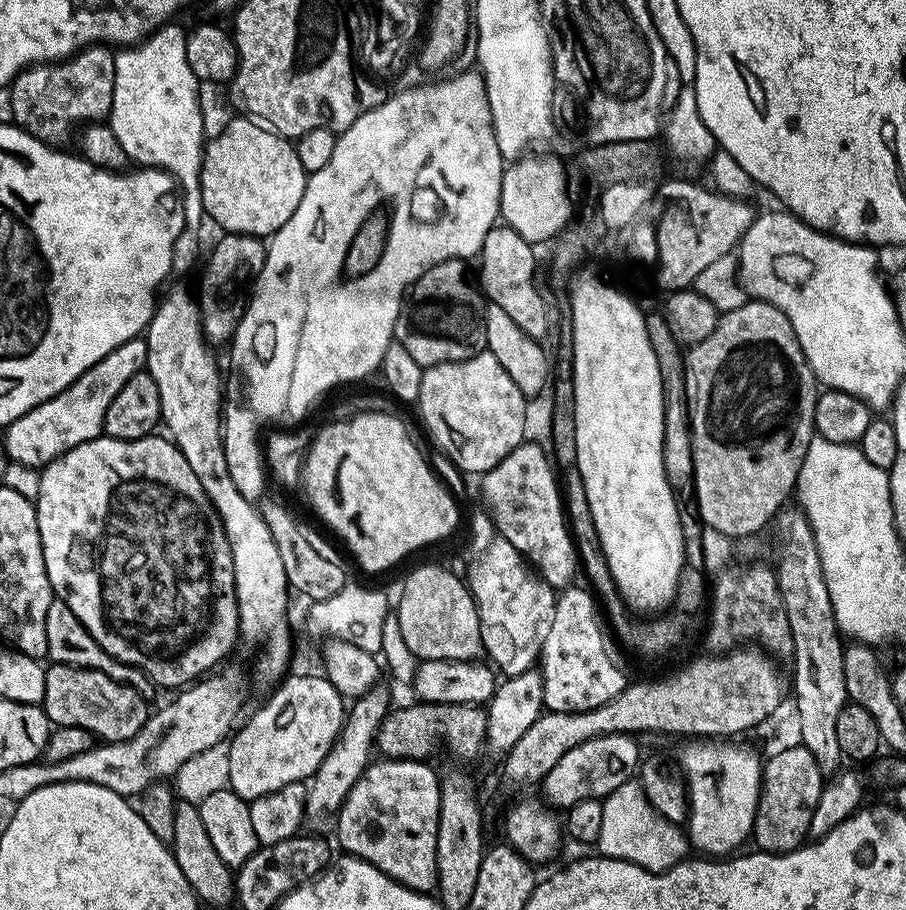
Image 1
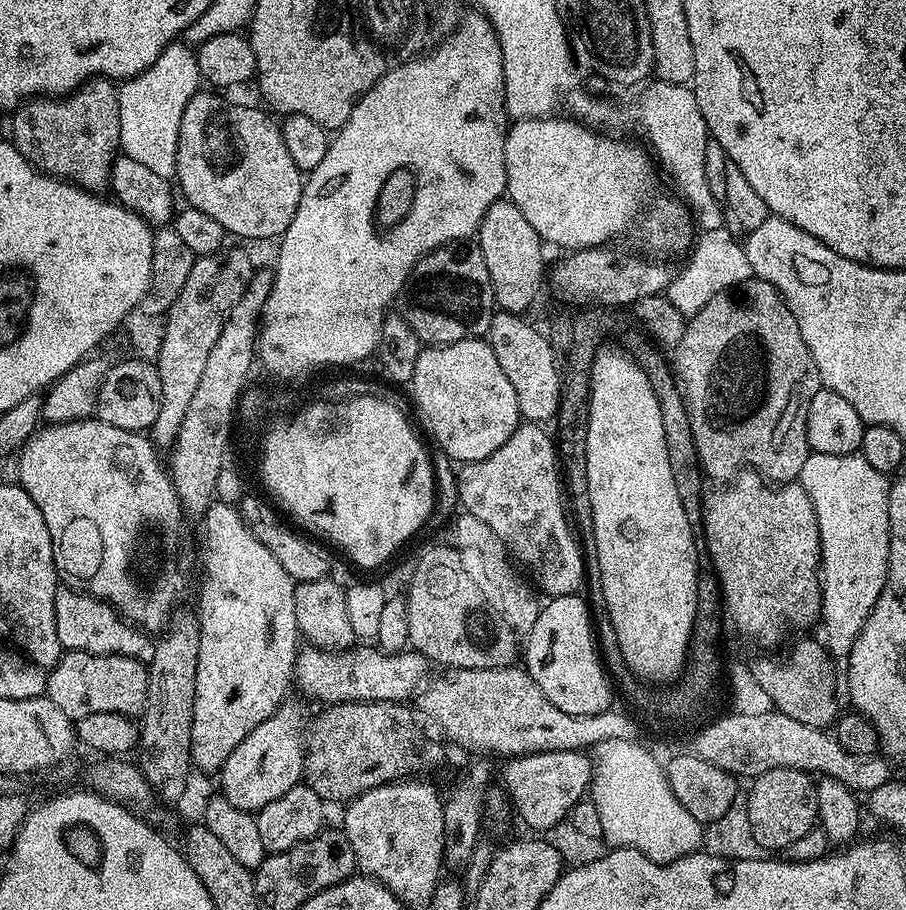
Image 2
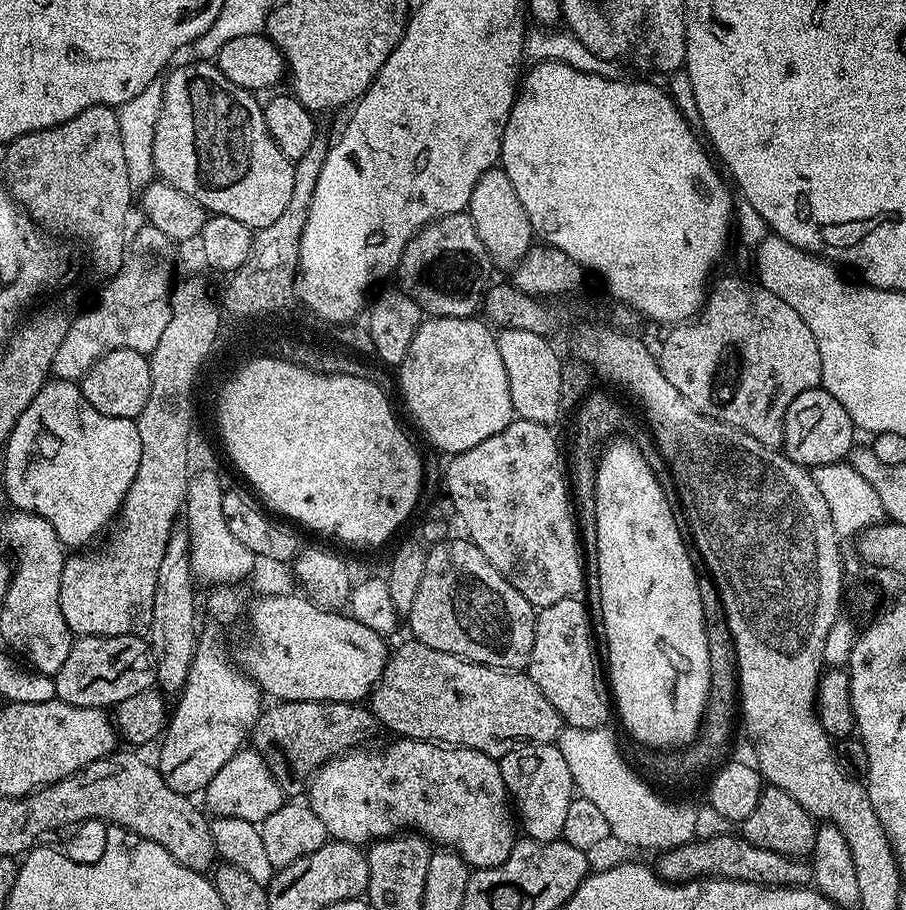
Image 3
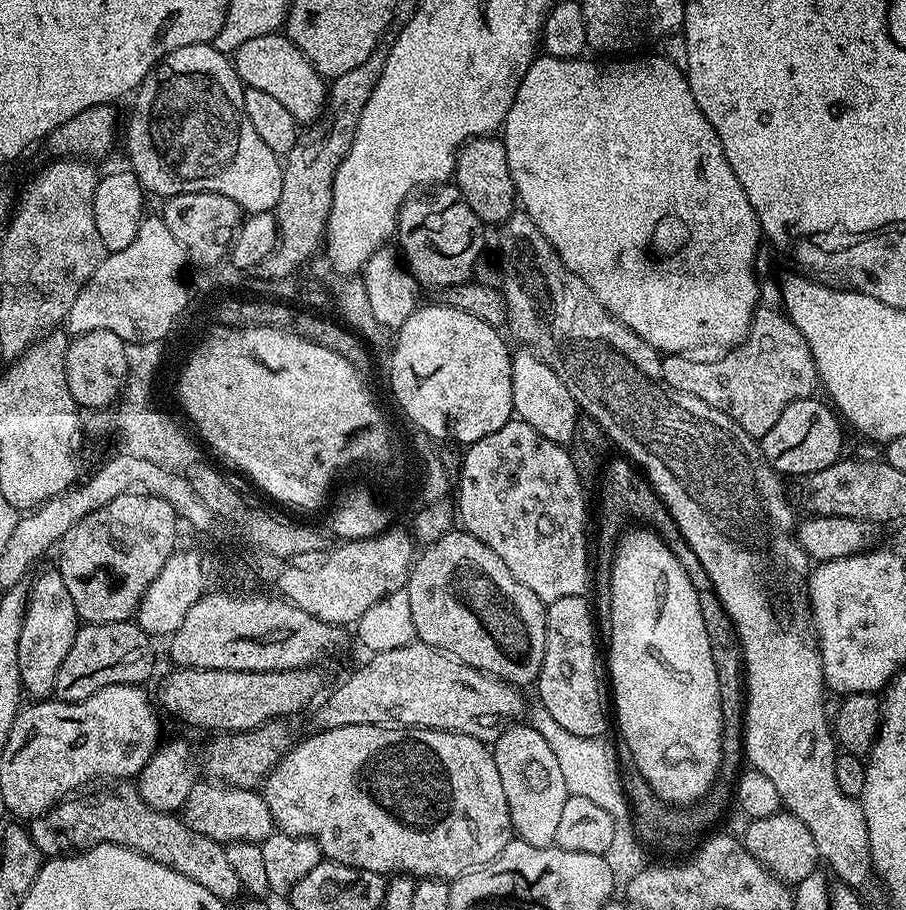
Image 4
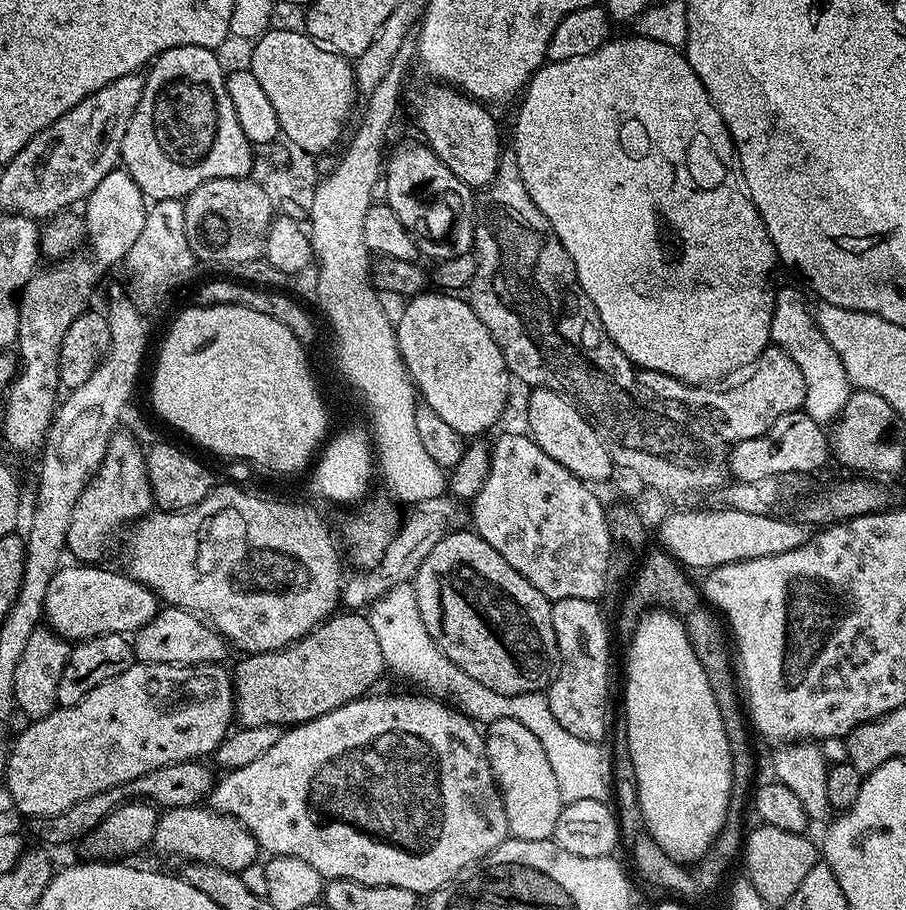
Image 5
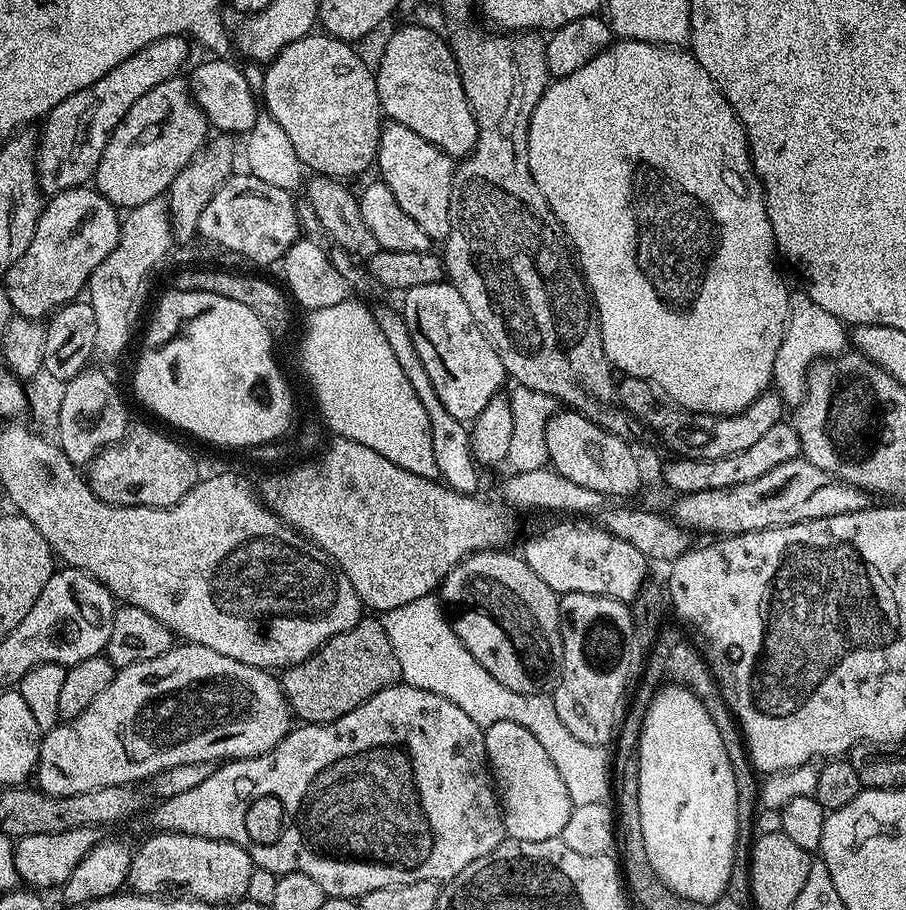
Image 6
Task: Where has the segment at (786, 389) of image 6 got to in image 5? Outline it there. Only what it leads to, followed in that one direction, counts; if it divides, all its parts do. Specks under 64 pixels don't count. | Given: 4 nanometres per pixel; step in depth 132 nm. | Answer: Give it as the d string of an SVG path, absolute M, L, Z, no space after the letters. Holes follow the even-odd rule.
M780 287L773 295L771 341L790 355L806 381L803 411L821 426L833 423L849 400L852 387L842 360L816 324L815 315L807 308L803 296L794 288Z

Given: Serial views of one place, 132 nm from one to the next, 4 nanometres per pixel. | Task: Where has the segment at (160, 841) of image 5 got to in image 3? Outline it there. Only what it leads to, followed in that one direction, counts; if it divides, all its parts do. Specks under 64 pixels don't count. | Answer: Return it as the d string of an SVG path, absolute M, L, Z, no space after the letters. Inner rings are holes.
M245 746L210 778L208 787L203 789L202 797L208 803L207 811L213 817L246 818L246 822L261 824L274 810L286 803L286 793L283 786L272 777L268 769L268 761L255 747ZM212 811L212 812L211 812Z

